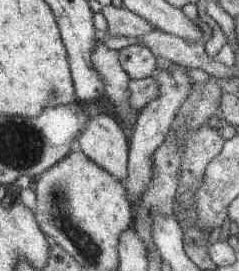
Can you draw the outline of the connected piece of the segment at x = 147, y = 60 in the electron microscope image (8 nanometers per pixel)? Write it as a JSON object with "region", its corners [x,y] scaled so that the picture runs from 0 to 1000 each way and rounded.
{"region":[[[594,159],[506,177],[494,196],[506,247],[552,292],[632,284],[657,255],[653,210]]]}

